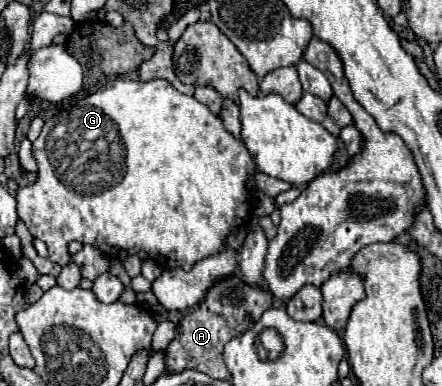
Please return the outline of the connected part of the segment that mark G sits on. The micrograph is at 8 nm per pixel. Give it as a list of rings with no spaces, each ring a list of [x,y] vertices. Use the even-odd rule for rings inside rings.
[[[124,76],[115,77],[112,83],[100,88],[100,91],[94,91],[92,95],[84,97],[82,101],[78,101],[72,109],[52,117],[48,123],[44,123],[40,137],[32,143],[34,149],[34,157],[38,163],[38,177],[32,185],[26,187],[18,187],[16,191],[16,201],[18,203],[18,217],[26,223],[26,227],[30,229],[30,233],[44,241],[50,253],[50,261],[58,263],[58,265],[66,265],[70,261],[70,253],[68,253],[68,243],[70,241],[80,241],[80,243],[88,243],[98,247],[102,253],[106,253],[112,259],[120,259],[124,261],[130,255],[136,255],[138,251],[146,251],[148,257],[156,259],[156,263],[162,269],[174,269],[174,267],[182,267],[184,271],[188,271],[196,261],[210,257],[214,253],[218,253],[224,247],[224,239],[228,237],[232,227],[242,227],[250,221],[250,191],[246,189],[246,179],[250,173],[254,173],[254,161],[248,153],[248,149],[236,141],[222,125],[222,119],[212,115],[210,109],[206,105],[202,105],[200,101],[196,101],[194,97],[188,97],[180,91],[176,91],[168,81],[164,79],[154,79],[154,81],[136,81],[136,79],[128,79]],[[98,149],[108,149],[106,155]],[[120,149],[124,149],[124,165],[122,165],[122,175],[120,175]]]

